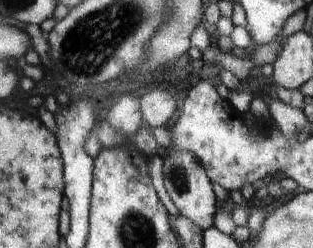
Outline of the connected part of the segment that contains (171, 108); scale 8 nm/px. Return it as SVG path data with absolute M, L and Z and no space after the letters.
M157 90L140 96L139 108L141 110L142 122L155 128L163 126L175 112L175 100L169 94L161 94Z

